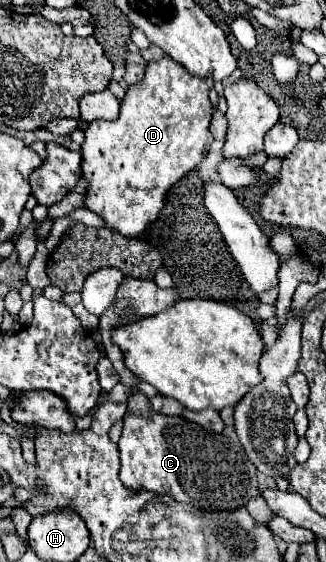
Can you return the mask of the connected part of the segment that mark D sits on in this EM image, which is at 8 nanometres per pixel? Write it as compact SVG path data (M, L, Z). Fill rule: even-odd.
M162 58L160 62L148 62L146 74L142 82L130 86L126 98L120 106L120 116L116 122L94 120L86 126L86 140L82 144L82 174L88 182L84 208L98 214L104 220L104 226L122 232L122 236L136 238L140 236L162 212L164 200L172 184L184 178L190 170L194 170L206 152L206 146L212 144L212 134L208 130L212 118L210 92L212 78L198 78L186 72L184 66L174 62L172 58Z

